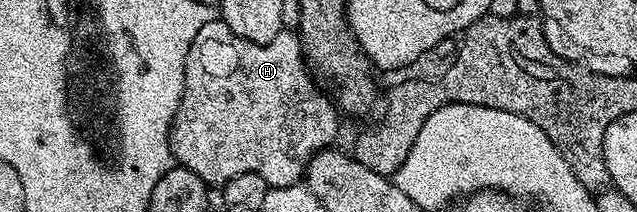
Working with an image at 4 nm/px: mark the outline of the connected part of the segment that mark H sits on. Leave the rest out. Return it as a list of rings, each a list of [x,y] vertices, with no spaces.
[[[216,20],[205,24],[205,28],[197,32],[189,48],[189,56],[185,60],[183,95],[179,101],[175,118],[171,121],[169,141],[174,161],[189,169],[190,172],[195,172],[208,187],[222,188],[229,180],[233,180],[233,176],[241,176],[241,172],[257,172],[257,176],[266,180],[268,187],[293,186],[306,175],[307,166],[311,163],[312,158],[334,143],[331,141],[339,134],[339,118],[341,119],[341,114],[334,101],[320,89],[315,79],[312,78],[311,71],[307,69],[298,33],[284,32],[265,44],[257,44],[237,36],[222,20]]]

